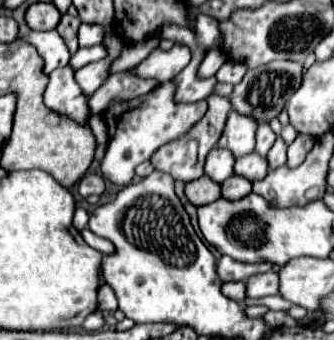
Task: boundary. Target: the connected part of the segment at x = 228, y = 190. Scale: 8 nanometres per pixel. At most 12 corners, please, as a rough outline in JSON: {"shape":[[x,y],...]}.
{"shape":[[231,176],[221,184],[221,196],[241,200],[251,194],[251,182]]}

